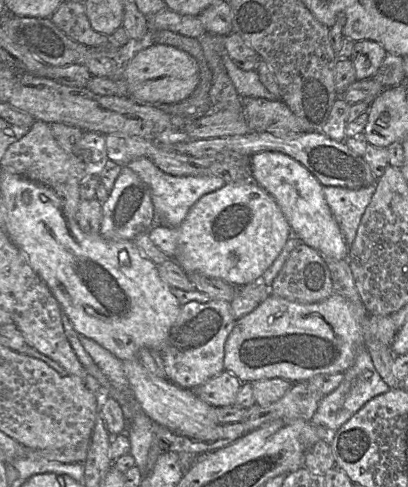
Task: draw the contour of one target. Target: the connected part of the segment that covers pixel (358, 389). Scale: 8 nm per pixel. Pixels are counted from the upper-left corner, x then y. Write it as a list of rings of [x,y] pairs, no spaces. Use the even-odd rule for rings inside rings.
[[[366,348],[358,352],[354,363],[343,374],[344,378],[340,385],[320,400],[319,406],[311,419],[314,424],[322,425],[331,432],[336,432],[373,397],[390,390],[390,387],[374,367]]]

